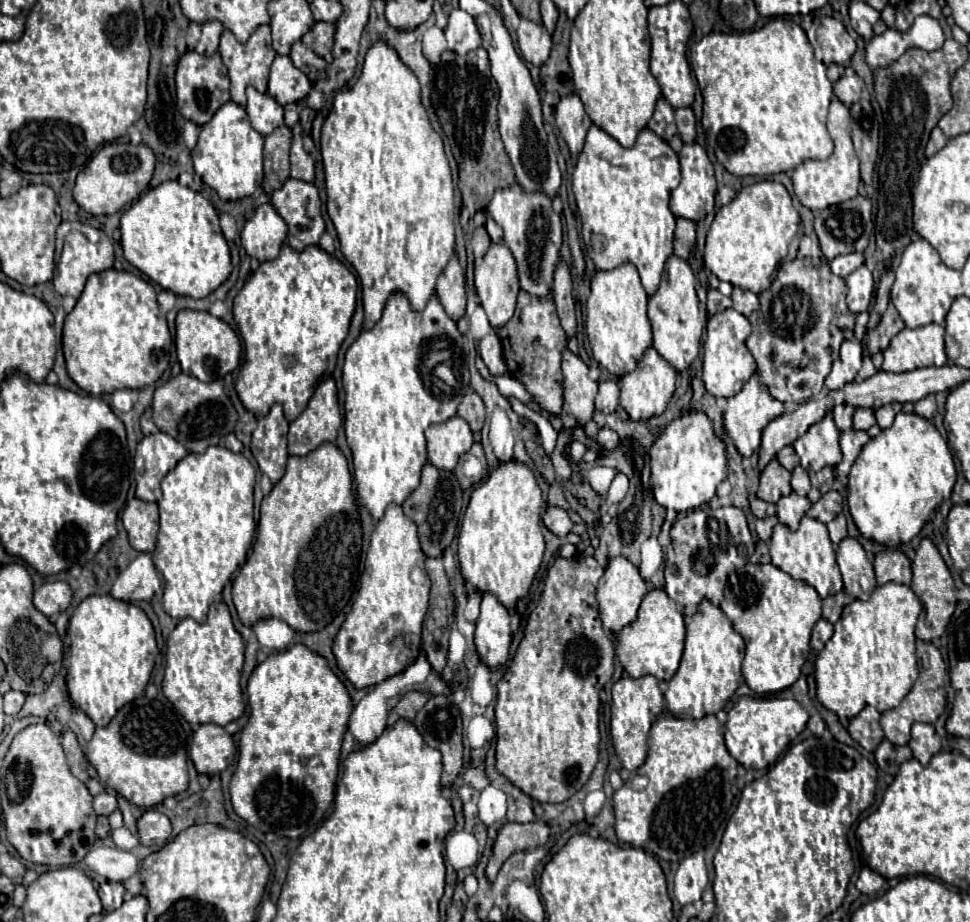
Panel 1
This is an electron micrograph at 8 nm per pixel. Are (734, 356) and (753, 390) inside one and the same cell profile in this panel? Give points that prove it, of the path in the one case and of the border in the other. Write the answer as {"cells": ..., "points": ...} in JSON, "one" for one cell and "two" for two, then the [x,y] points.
{"cells":"two","points":[[728,399],[738,394],[743,389],[745,382],[756,373]]}

